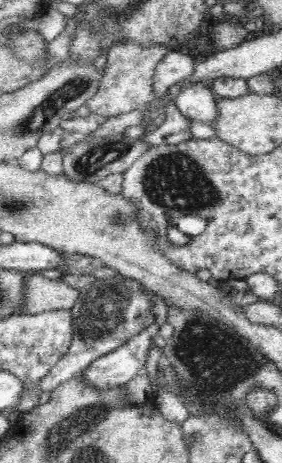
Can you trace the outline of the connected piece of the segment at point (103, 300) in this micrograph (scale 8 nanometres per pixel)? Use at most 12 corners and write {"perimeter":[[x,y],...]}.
{"perimeter":[[98,279],[71,309],[66,356],[52,392],[154,322],[144,285]]}

